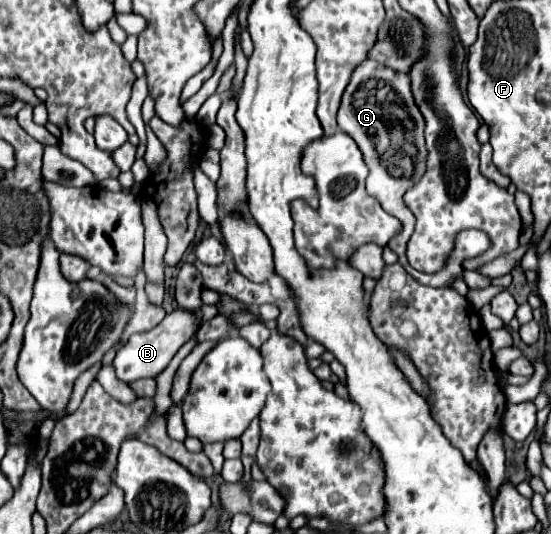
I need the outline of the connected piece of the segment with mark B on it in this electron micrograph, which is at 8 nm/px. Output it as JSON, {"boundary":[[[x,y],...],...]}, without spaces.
{"boundary":[[[178,307],[176,311],[168,313],[164,317],[164,321],[158,327],[154,327],[152,331],[132,335],[128,339],[128,343],[118,351],[118,355],[114,359],[118,379],[130,383],[134,379],[156,377],[162,369],[166,369],[166,365],[172,361],[172,357],[178,353],[178,349],[196,335],[198,329],[200,329],[200,315],[194,313],[194,311],[186,311],[186,309]]]}

